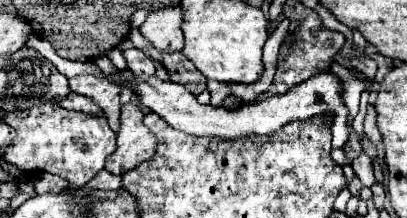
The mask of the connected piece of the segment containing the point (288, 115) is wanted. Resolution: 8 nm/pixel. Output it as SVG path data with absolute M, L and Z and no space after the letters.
M318 73L316 77L308 79L306 83L300 83L296 87L292 87L292 91L284 93L284 95L274 95L268 97L264 101L252 103L252 105L244 105L240 109L224 109L224 107L212 107L212 105L200 105L196 101L196 97L182 85L172 83L172 81L160 81L156 75L142 79L142 77L128 77L126 81L120 81L124 85L128 85L132 89L134 95L138 95L140 105L144 105L146 109L158 113L162 119L166 119L172 127L190 133L190 135L198 135L198 137L222 137L222 139L236 139L236 137L244 137L244 135L270 135L274 131L278 131L280 127L284 127L284 123L290 121L304 121L316 115L322 115L326 111L336 113L335 120L331 127L332 131L332 148L342 148L349 137L346 125L348 117L348 107L342 103L340 97L340 81L336 75L332 73Z

